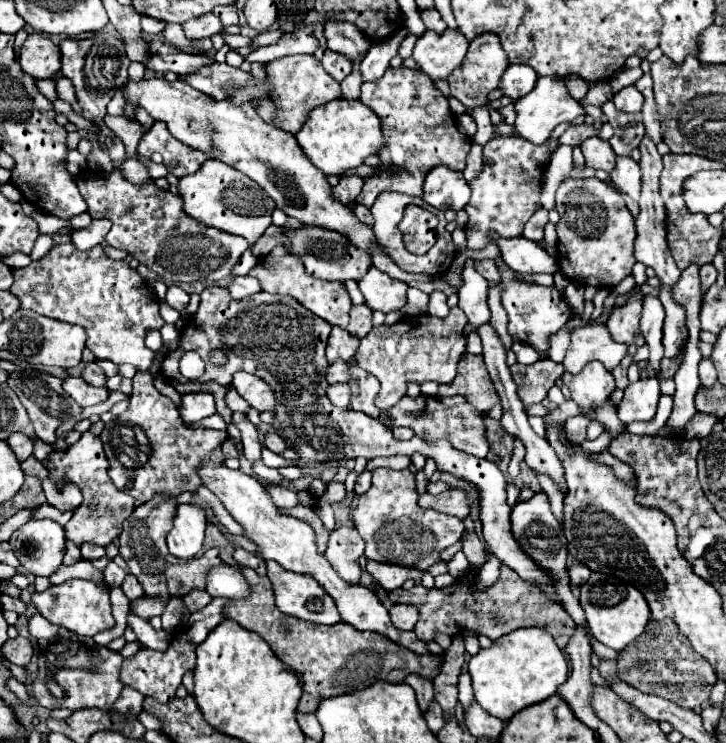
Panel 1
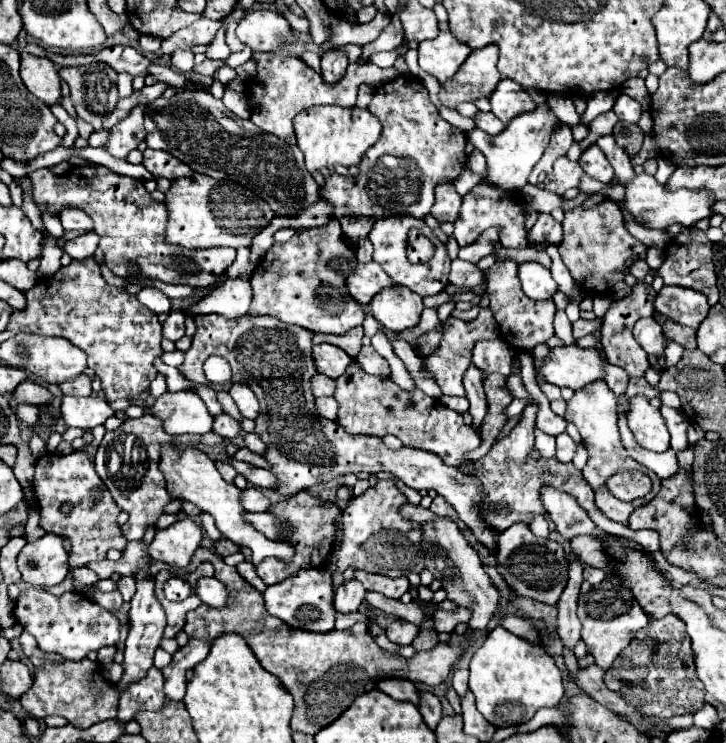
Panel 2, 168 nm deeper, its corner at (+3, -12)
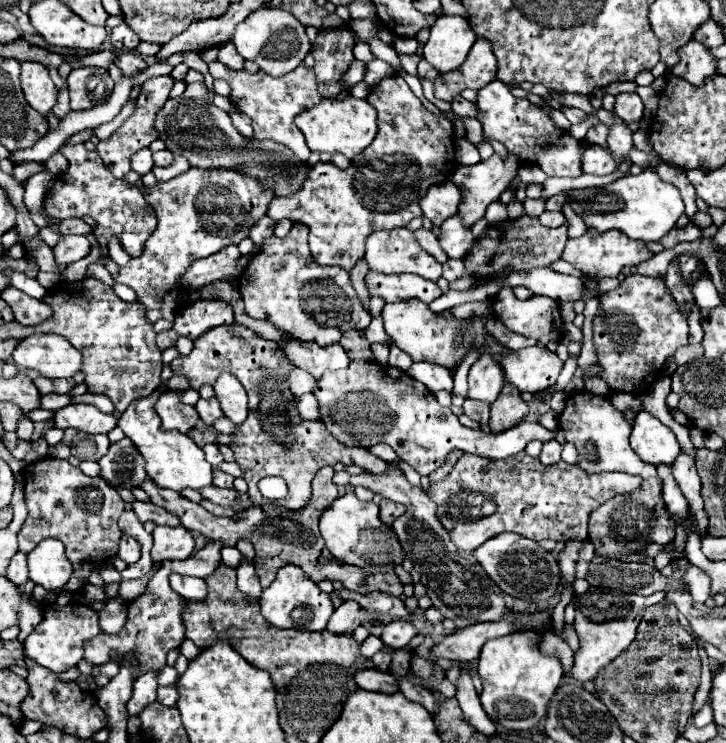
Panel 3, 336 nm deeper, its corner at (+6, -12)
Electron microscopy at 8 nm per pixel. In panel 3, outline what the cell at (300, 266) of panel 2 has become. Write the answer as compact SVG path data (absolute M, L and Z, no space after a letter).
M293 224L291 232L285 238L277 238L277 236L267 238L261 244L259 252L253 256L253 260L247 264L245 272L239 278L237 288L245 302L245 312L251 318L267 320L273 326L277 326L279 330L283 330L285 334L289 334L291 338L307 340L307 342L315 340L317 344L327 346L327 344L339 342L339 338L347 330L365 330L371 322L371 316L363 310L363 306L351 286L349 274L343 268L321 266L313 260L313 256L309 252L307 236L309 236L309 232L307 232L305 224Z

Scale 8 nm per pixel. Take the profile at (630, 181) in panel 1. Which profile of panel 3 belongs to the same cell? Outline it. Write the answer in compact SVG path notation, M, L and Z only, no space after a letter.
M613 116L613 124L609 126L609 136L607 136L611 154L613 156L627 156L633 146L631 136L633 136L633 132L627 126L627 122L623 122L619 116Z

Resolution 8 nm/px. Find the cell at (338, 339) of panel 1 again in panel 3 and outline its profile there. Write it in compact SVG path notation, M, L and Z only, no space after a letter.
M291 340L291 342L277 342L277 346L283 348L283 354L287 354L297 368L306 370L315 378L323 376L327 370L347 368L351 362L340 343L319 346L315 341Z

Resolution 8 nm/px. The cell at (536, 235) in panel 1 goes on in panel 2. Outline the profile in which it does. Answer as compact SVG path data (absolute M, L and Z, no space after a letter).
M538 214L536 224L528 230L530 244L546 244L562 240L562 224L556 222L550 214Z

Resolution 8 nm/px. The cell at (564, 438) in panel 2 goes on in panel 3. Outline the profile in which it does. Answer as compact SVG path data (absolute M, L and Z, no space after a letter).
M557 440L545 442L539 460L541 460L541 464L555 464L555 462L559 462L561 460L561 444Z

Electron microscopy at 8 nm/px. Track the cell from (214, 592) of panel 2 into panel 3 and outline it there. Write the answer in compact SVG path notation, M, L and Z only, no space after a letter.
M171 574L169 582L171 582L171 588L185 600L203 600L207 596L207 584L203 578Z

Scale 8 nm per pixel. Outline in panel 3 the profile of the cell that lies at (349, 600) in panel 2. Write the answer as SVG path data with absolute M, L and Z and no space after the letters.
M343 602L331 616L327 630L331 634L337 636L345 636L345 634L353 634L353 628L357 628L359 622L359 604L357 602Z

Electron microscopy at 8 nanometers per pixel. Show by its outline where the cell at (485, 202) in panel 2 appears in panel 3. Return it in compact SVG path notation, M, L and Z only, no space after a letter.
M455 214L441 224L439 246L449 258L463 258L473 244L473 236L467 228L463 228L461 218Z

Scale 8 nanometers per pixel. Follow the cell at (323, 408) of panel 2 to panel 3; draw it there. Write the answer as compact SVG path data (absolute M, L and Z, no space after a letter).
M303 394L303 396L295 398L295 408L299 412L299 418L303 418L303 420L317 420L319 418L317 400L313 394Z

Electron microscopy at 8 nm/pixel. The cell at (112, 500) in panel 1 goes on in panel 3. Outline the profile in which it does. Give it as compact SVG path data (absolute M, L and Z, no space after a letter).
M43 458L37 464L25 466L23 480L25 480L25 504L27 504L29 514L21 526L21 532L19 532L19 550L21 552L29 554L41 540L55 538L65 544L67 558L73 564L77 564L77 562L101 564L117 554L119 538L121 538L121 530L117 526L117 520L125 508L125 502L117 494L117 490L111 488L103 478L89 478L79 468L71 466L67 460Z

